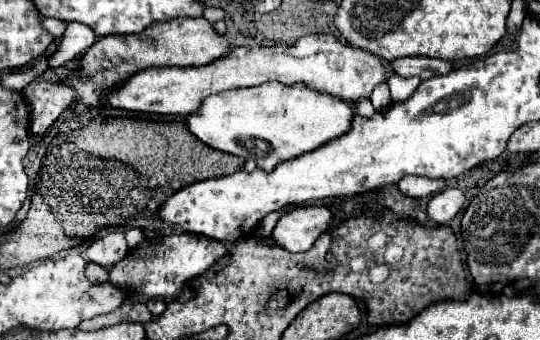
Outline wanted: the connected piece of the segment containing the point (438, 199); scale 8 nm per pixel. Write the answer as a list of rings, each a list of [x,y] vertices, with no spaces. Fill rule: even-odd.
[[[445,187],[443,191],[435,193],[429,203],[427,203],[427,215],[429,219],[433,219],[435,223],[449,223],[457,211],[461,209],[465,201],[465,195],[459,187]]]

